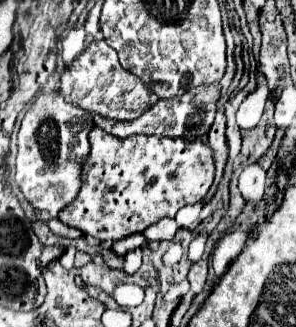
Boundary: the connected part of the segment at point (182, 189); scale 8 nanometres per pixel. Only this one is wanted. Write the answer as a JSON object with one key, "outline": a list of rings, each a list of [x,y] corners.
{"outline":[[[94,127],[88,139],[90,153],[86,157],[86,163],[82,165],[82,187],[78,191],[78,197],[58,213],[58,219],[98,241],[120,241],[128,235],[142,233],[148,225],[160,221],[162,217],[176,217],[178,209],[182,209],[184,205],[202,201],[214,181],[214,155],[206,137],[198,137],[194,141],[182,137],[170,139],[160,135],[132,135],[120,139]]]}

